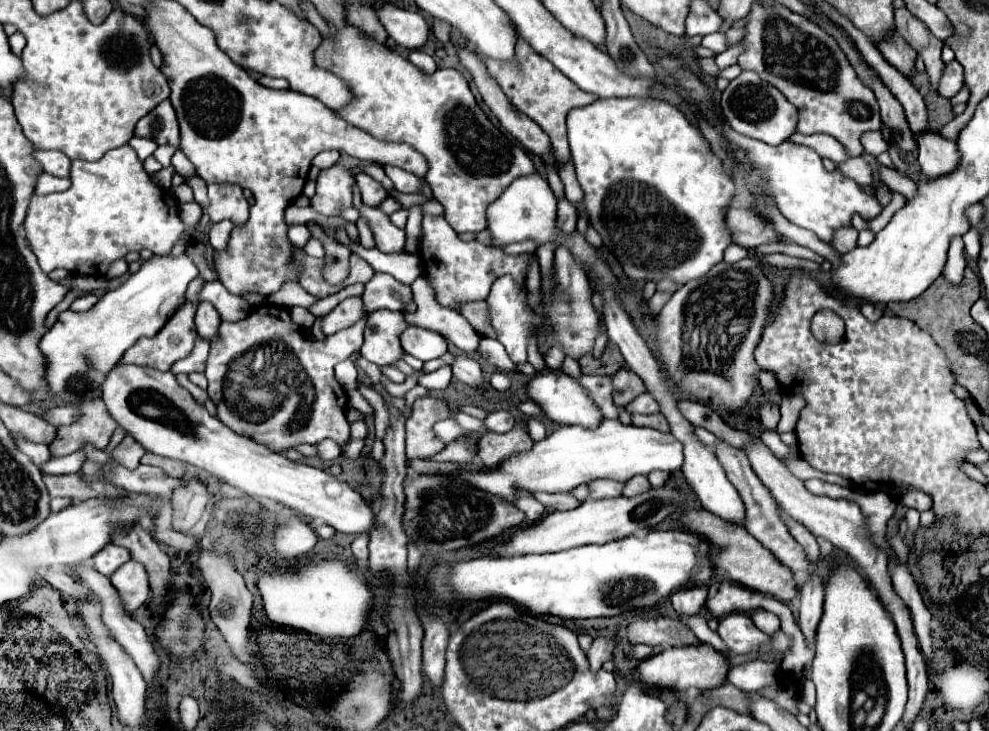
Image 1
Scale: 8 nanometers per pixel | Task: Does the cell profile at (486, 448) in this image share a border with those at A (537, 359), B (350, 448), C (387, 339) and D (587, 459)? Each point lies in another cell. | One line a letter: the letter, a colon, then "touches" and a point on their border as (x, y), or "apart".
A: apart
B: apart
C: apart
D: touches (509, 456)

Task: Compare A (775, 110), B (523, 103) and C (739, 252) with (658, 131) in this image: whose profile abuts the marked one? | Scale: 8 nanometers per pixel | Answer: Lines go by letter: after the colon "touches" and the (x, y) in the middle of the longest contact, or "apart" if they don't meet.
A: apart
B: touches (570, 149)
C: touches (725, 250)

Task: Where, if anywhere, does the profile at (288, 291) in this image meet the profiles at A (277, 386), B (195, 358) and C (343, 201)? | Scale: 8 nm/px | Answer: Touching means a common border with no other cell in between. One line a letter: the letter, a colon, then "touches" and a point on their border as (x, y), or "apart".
A: touches (277, 304)
B: apart
C: apart

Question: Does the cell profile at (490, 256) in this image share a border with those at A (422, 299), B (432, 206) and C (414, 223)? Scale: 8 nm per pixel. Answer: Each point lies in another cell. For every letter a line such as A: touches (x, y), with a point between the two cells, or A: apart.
A: touches (435, 294)
B: touches (433, 216)
C: touches (422, 235)

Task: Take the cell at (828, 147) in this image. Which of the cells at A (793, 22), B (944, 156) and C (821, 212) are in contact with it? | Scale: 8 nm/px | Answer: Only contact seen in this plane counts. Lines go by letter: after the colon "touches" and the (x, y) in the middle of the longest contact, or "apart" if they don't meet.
A: touches (829, 135)
B: apart
C: touches (808, 146)

